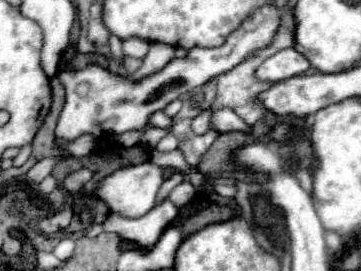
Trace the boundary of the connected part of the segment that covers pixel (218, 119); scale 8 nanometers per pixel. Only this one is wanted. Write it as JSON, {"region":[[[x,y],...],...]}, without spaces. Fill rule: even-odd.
{"region":[[[222,108],[222,110],[210,110],[210,130],[216,130],[220,134],[252,134],[252,126],[246,124],[234,110]]]}

